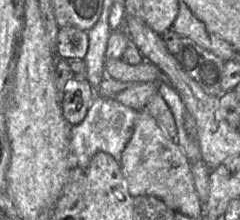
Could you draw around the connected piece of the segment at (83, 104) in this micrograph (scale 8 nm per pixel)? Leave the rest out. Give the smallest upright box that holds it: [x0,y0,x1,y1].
[61,79,94,125]

